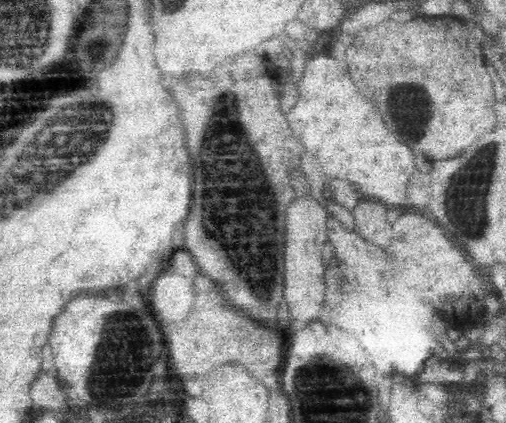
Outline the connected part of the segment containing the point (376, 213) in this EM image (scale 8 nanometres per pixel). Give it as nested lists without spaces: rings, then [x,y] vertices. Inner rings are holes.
[[[358,203],[354,209],[354,231],[376,245],[388,245],[392,239],[386,209],[378,203]]]

